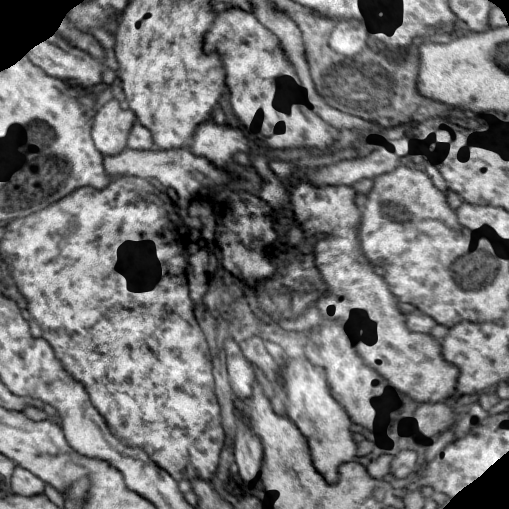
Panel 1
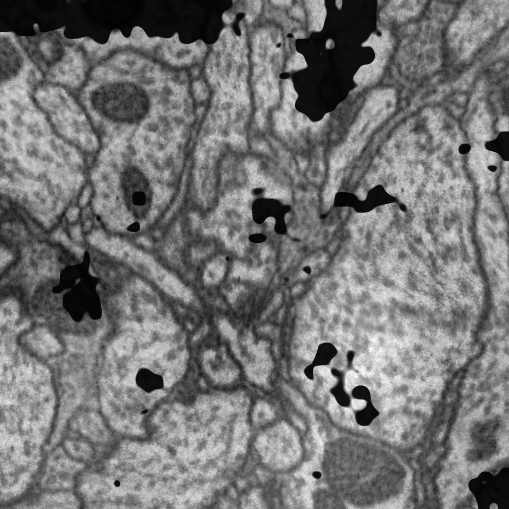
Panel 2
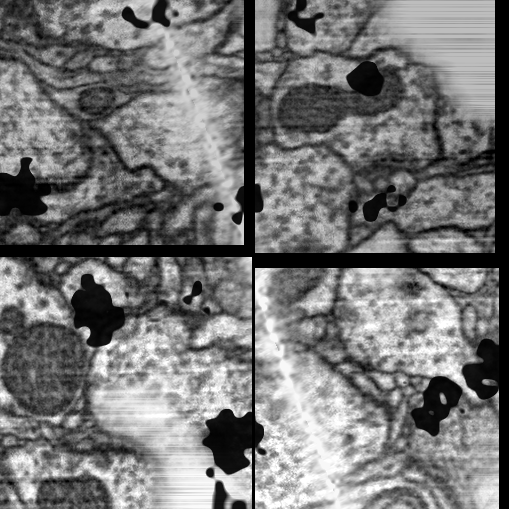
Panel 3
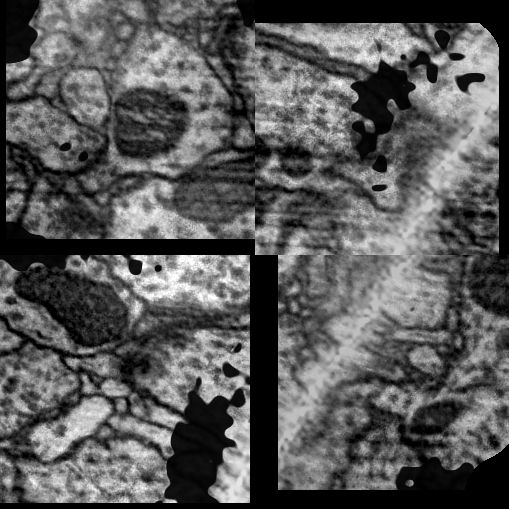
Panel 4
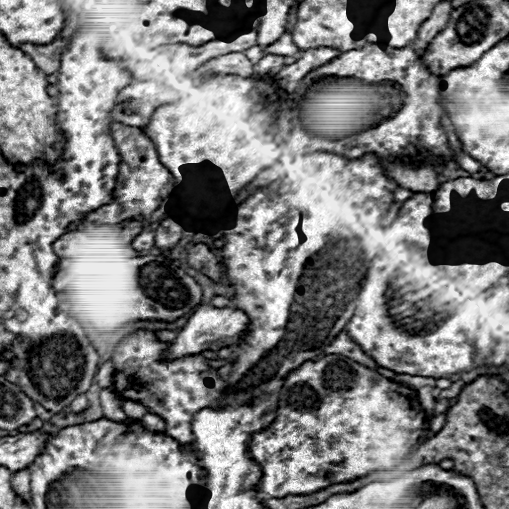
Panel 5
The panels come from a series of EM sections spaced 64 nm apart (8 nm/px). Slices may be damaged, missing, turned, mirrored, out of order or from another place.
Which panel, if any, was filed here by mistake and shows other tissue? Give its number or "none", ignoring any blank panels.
none

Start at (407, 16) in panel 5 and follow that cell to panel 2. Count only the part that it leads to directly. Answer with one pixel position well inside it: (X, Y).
(63, 106)

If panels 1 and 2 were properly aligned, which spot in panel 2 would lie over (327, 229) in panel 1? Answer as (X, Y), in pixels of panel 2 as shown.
(191, 230)

